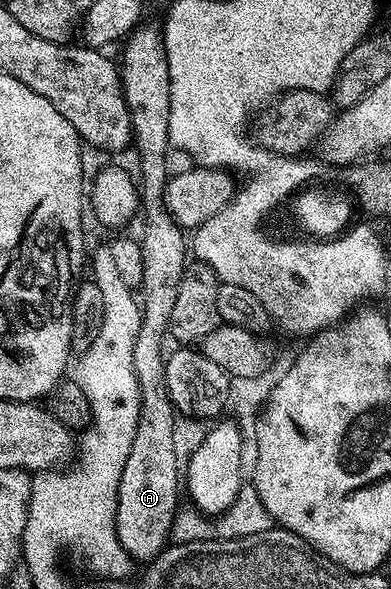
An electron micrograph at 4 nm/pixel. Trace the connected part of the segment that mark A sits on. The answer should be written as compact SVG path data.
M144 26L138 27L133 31L132 34L126 39L124 43L123 50L123 62L119 64L119 75L121 78L121 90L124 96L125 103L128 106L128 112L131 116L132 130L133 130L133 148L137 150L137 156L139 158L139 170L137 172L139 177L139 202L141 205L142 220L143 220L143 232L139 234L139 241L141 243L141 251L143 252L143 280L141 285L141 295L142 302L142 315L141 315L141 324L139 334L135 340L135 346L132 349L132 367L135 368L136 380L140 386L140 410L139 410L139 423L136 424L135 438L131 444L131 452L128 453L127 463L125 463L123 472L120 474L120 484L117 489L117 506L116 506L116 534L117 538L120 540L122 548L129 554L129 556L134 560L143 560L142 562L152 561L163 551L167 544L167 539L172 533L173 521L176 518L176 513L179 509L179 503L177 500L179 498L179 492L181 493L181 459L179 460L177 456L177 436L175 434L175 420L177 420L176 407L173 405L169 398L167 391L167 364L165 361L165 355L163 356L163 336L166 337L171 312L173 312L173 307L175 305L175 300L177 298L178 285L182 279L185 267L187 265L187 259L185 259L185 254L187 258L187 238L184 234L184 231L177 224L176 221L166 212L165 208L165 194L166 194L166 184L169 179L169 172L167 170L167 152L171 146L169 140L170 132L170 112L171 112L171 100L170 100L170 70L167 68L166 60L166 50L165 50L165 40L164 33L157 27L153 26Z

